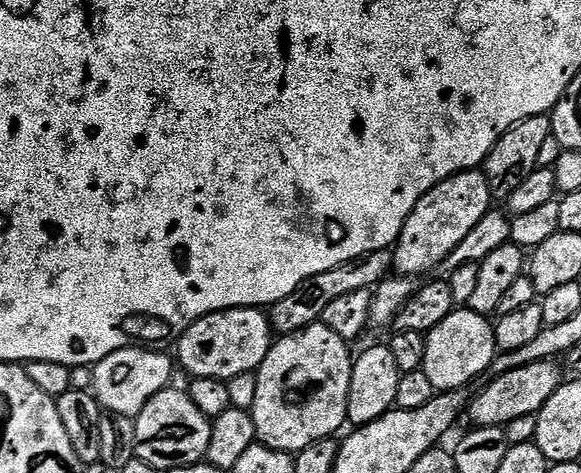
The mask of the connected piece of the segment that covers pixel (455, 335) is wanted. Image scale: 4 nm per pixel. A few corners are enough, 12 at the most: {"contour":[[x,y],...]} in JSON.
{"contour":[[457,309],[426,336],[437,392],[475,384],[497,357],[489,316]]}

